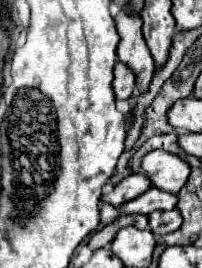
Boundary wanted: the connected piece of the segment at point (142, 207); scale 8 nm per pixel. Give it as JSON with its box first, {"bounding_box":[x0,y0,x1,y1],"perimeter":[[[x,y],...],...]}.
{"bounding_box":[119,187,177,215],"perimeter":[[[157,187],[147,189],[143,195],[123,203],[119,207],[121,215],[149,215],[153,211],[171,211],[177,205],[177,195],[167,195],[165,191],[159,191]]]}

